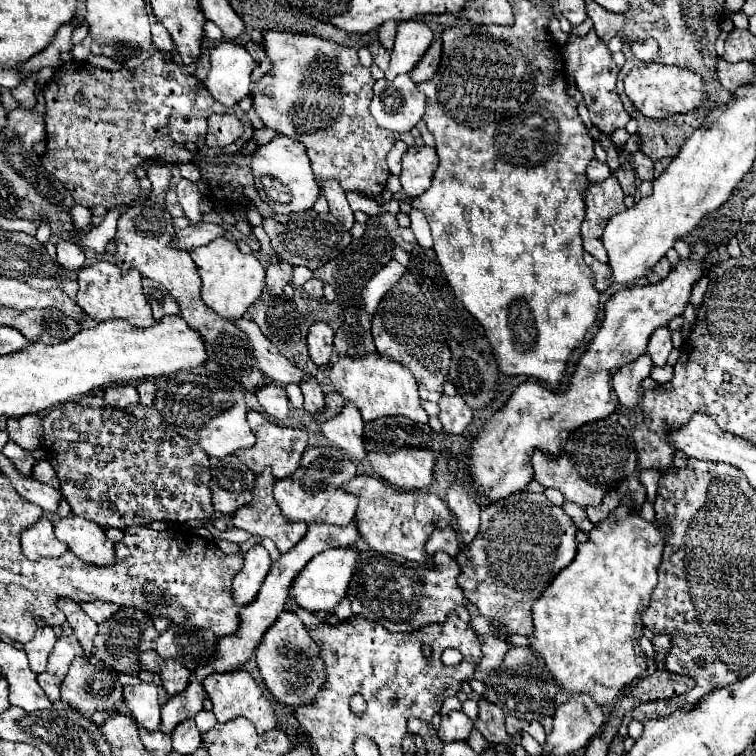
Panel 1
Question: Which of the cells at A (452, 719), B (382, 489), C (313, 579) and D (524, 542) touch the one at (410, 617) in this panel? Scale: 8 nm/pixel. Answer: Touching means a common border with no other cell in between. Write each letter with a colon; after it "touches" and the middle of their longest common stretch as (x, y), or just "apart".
A: apart
B: touches (402, 556)
C: touches (353, 573)
D: touches (458, 582)

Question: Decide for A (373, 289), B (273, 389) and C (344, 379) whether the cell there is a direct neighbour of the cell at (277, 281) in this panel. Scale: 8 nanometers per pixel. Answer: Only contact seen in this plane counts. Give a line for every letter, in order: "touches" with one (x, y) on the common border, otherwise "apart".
A: apart
B: apart
C: apart

